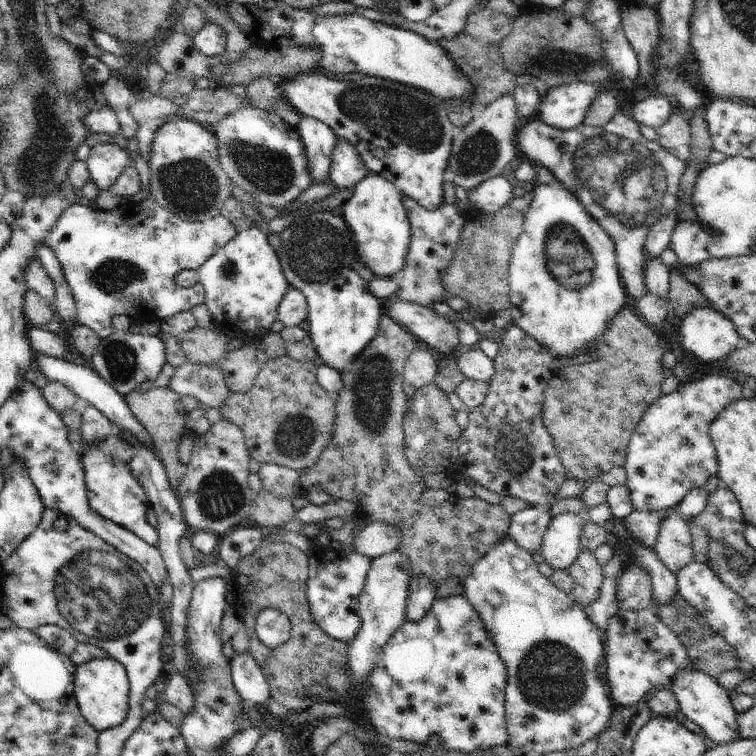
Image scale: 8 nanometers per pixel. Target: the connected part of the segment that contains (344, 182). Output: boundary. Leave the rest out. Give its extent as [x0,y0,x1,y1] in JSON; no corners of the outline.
[328,137,370,189]

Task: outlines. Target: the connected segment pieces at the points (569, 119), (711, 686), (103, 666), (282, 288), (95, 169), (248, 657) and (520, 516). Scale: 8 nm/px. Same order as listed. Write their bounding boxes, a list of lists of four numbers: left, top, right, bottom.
[[536,83,606,128],[669,667,740,744],[73,656,130,732],[175,227,290,344],[85,144,132,191],[229,652,271,705],[507,506,551,553]]

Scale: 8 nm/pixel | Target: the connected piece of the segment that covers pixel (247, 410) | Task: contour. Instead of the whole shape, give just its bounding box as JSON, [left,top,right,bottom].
[221,355,336,470]

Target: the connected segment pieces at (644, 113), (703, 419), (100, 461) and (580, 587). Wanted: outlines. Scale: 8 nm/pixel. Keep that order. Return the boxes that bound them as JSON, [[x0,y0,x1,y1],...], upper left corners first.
[[632,94,672,129],[623,373,745,511],[78,432,159,546],[567,548,603,606]]

